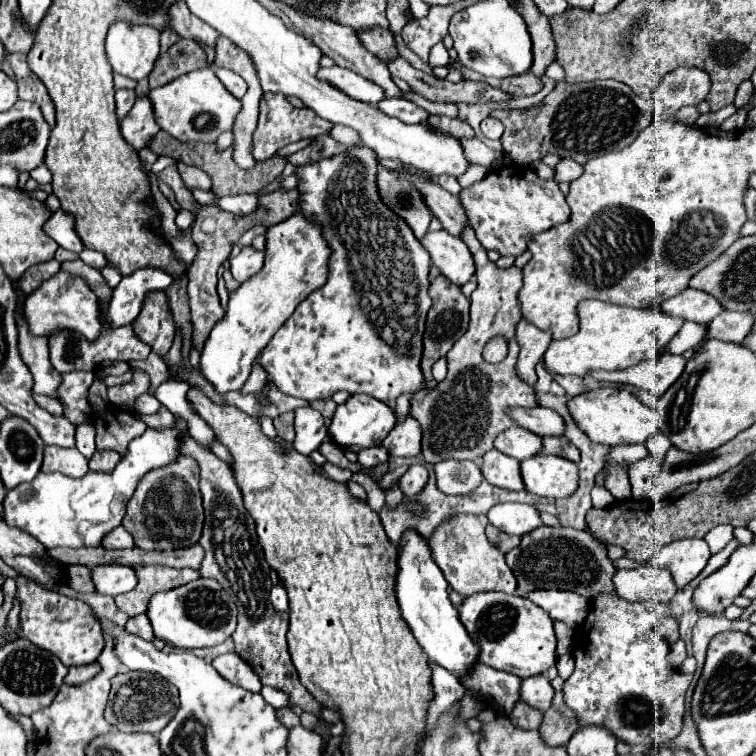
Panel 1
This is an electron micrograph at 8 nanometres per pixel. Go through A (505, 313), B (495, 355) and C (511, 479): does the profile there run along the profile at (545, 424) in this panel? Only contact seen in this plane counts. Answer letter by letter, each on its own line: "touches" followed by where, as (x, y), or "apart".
A: touches (519, 406)
B: apart
C: apart

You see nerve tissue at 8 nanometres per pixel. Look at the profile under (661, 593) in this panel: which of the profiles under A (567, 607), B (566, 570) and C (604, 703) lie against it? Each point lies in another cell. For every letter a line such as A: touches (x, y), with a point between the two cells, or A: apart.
A: apart
B: touches (613, 583)
C: touches (640, 601)

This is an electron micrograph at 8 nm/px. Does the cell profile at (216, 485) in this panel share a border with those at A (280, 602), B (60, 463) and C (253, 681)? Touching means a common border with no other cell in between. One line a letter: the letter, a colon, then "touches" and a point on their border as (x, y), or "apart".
A: touches (272, 604)
B: apart
C: touches (249, 666)

